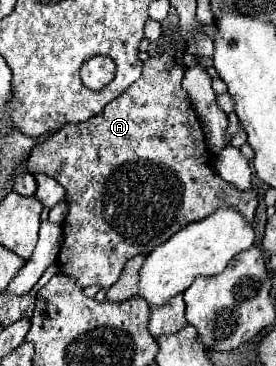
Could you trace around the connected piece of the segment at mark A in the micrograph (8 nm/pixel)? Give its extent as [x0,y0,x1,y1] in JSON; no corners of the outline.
[27,55,257,289]

